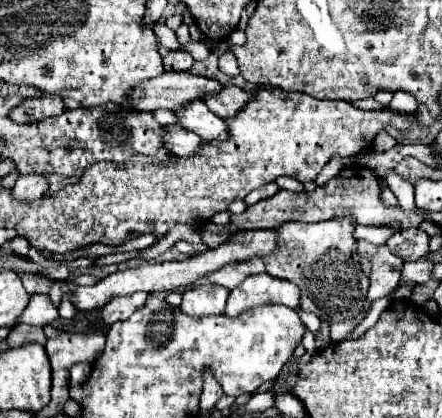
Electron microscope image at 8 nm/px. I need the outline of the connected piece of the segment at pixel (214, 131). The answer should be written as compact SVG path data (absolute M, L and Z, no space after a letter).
M191 102L189 106L185 106L185 110L177 110L175 116L181 126L185 126L187 130L193 130L203 140L211 142L227 136L225 122L219 116L215 116L205 106L205 102Z

